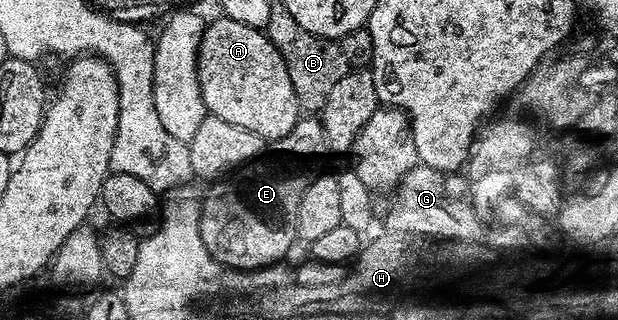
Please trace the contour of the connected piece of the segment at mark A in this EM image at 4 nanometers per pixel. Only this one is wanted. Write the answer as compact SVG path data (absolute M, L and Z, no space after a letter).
M217 17L204 29L198 53L198 77L200 78L200 96L204 102L204 110L214 117L222 117L222 121L230 121L230 125L242 125L242 129L250 129L250 133L258 133L265 141L275 141L286 137L290 129L302 118L298 101L294 97L294 85L290 85L290 73L286 73L286 61L282 61L282 53L274 49L267 34L261 28L242 25L242 21L234 21Z

